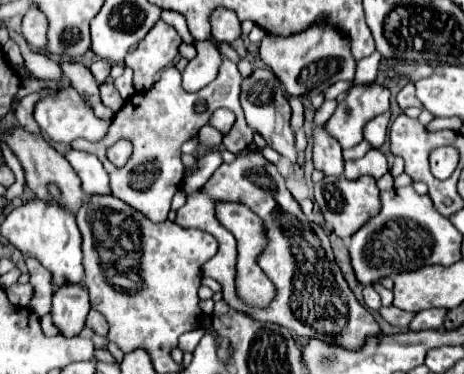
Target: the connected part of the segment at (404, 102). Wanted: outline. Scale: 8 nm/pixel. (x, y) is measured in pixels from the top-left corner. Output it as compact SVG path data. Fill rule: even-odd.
M411 82L397 94L397 104L399 104L401 110L405 110L405 108L409 108L409 106L421 106L421 104L417 104L417 98L415 98L415 86L413 86Z

